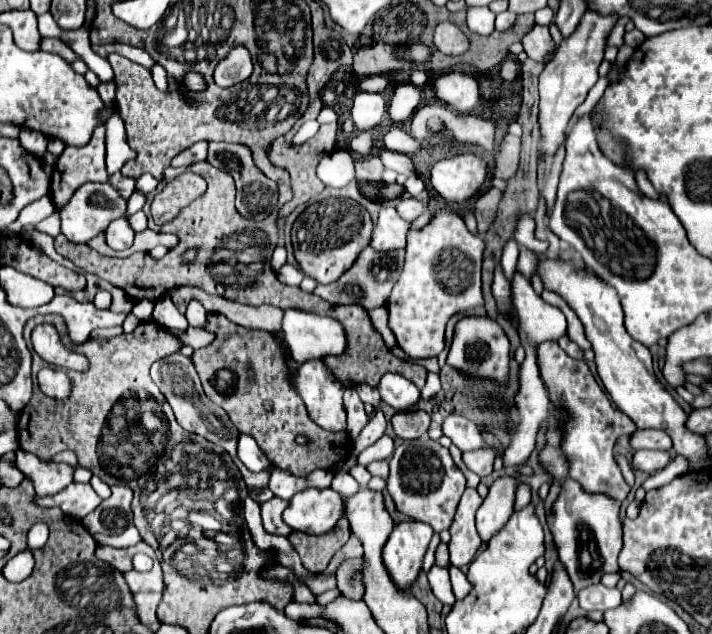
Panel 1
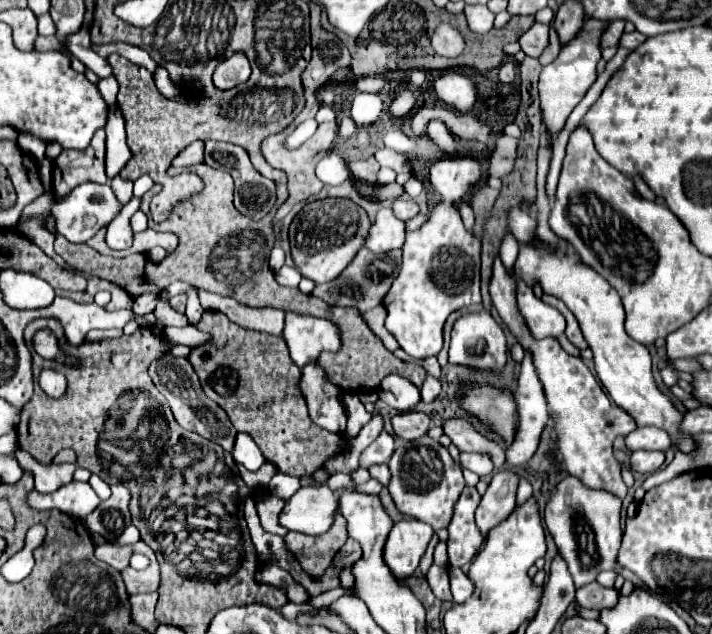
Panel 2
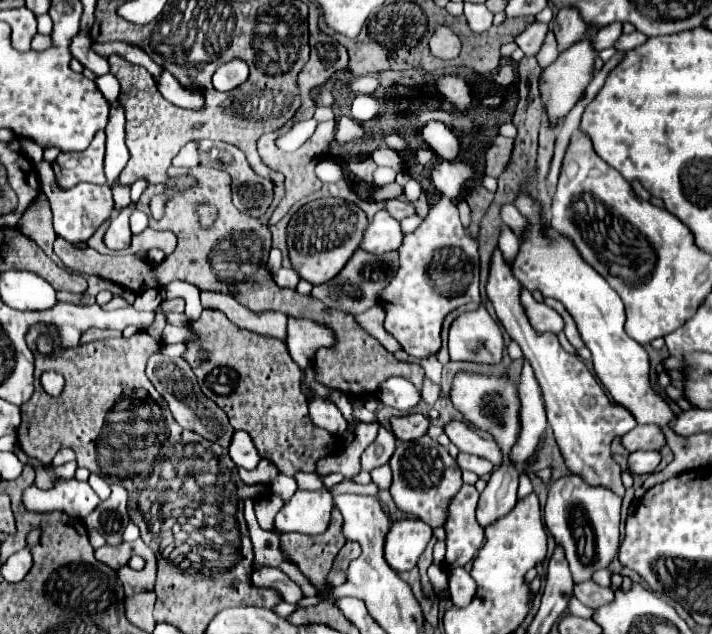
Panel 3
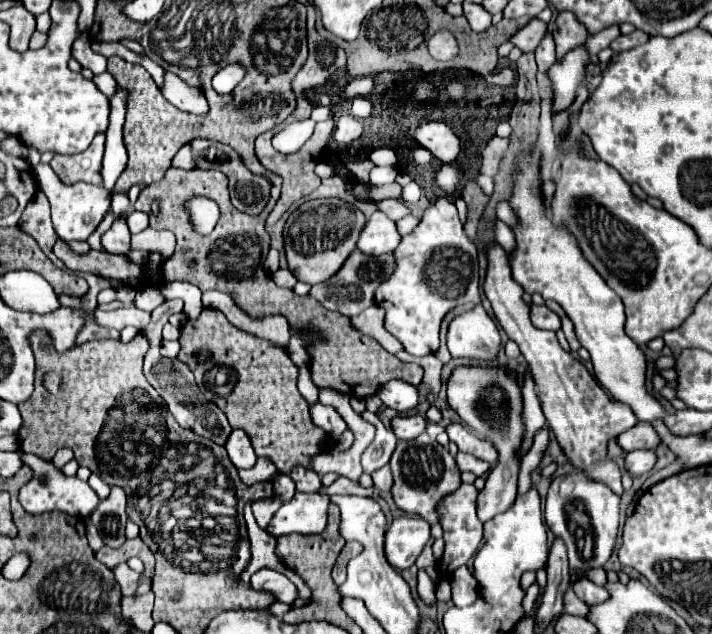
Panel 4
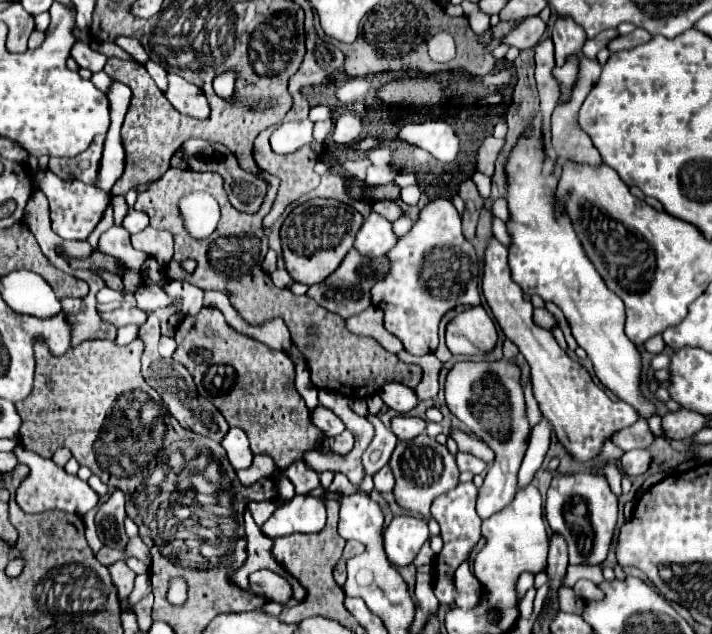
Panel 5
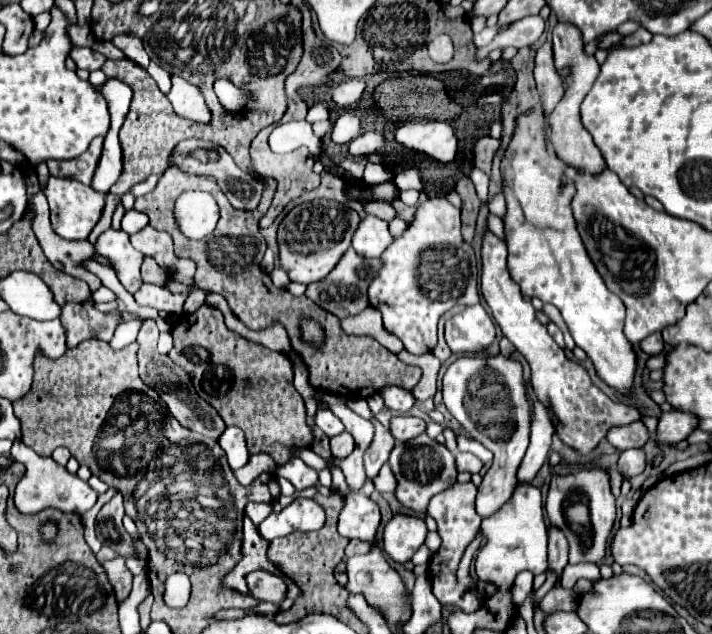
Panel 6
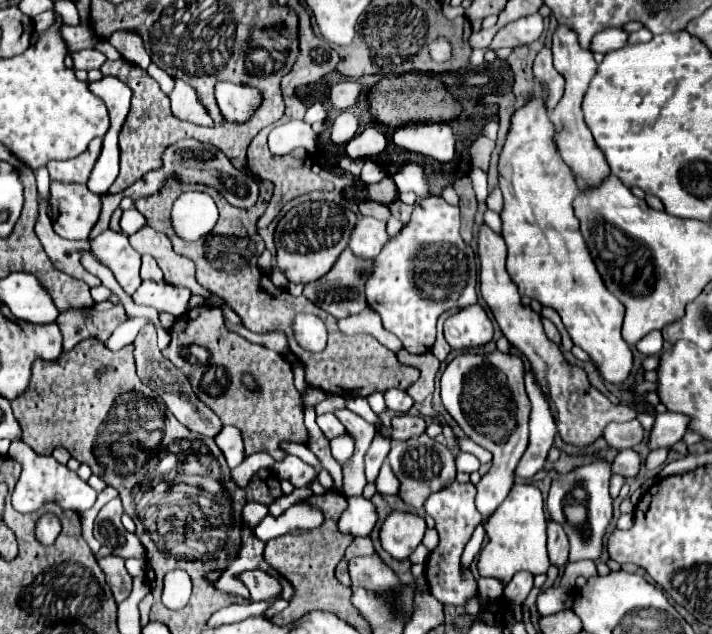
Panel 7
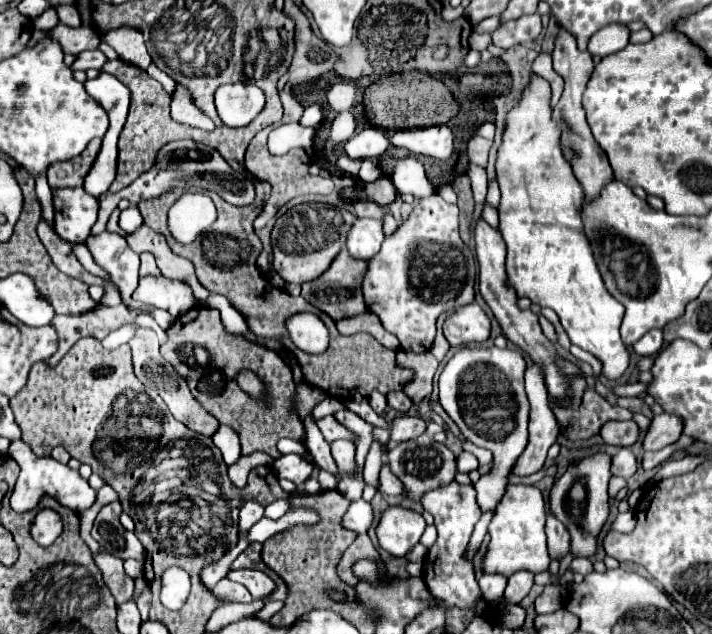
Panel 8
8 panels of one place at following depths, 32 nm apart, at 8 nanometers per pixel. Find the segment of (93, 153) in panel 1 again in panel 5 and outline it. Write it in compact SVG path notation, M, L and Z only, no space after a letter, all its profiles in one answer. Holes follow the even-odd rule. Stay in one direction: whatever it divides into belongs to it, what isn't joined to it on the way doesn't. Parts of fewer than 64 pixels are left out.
M97 135L86 152L74 158L50 158L50 170L62 180L82 180L86 184L96 184L100 158L104 147L105 136Z

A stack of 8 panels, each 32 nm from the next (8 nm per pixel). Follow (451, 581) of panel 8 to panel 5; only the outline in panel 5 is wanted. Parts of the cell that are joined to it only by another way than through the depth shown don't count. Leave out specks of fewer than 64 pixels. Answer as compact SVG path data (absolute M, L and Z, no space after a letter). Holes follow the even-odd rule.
M458 484L454 490L438 496L432 504L432 516L436 518L436 522L440 524L442 530L442 538L444 538L444 548L438 554L436 562L434 562L434 570L436 576L440 580L434 583L434 594L438 598L438 602L444 604L452 604L456 598L456 588L454 586L454 570L466 560L470 558L470 554L474 552L474 548L478 546L482 534L480 534L480 516L476 514L476 486L474 484Z

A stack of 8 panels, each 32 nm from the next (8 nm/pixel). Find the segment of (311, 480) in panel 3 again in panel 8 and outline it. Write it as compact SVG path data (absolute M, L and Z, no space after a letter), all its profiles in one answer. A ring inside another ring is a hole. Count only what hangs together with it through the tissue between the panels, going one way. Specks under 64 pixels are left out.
M288 454L274 462L274 472L278 478L286 478L302 488L302 484L314 474L314 466L296 454Z

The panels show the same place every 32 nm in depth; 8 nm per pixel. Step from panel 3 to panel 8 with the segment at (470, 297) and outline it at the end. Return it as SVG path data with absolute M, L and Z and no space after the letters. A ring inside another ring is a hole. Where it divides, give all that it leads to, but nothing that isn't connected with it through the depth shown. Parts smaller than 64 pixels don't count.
M432 194L432 196L422 198L422 200L418 200L418 202L414 204L414 210L412 210L410 218L408 218L406 222L402 222L400 228L398 228L392 236L388 236L388 238L384 240L382 250L380 250L372 260L368 260L368 270L366 270L366 276L364 276L364 300L366 300L368 310L374 312L374 314L380 318L382 326L384 326L388 332L392 332L394 336L398 336L402 350L406 350L406 352L426 352L426 350L430 350L430 346L432 346L432 342L434 342L438 316L440 316L442 312L454 310L456 306L466 306L466 304L474 302L474 280L476 280L476 258L474 258L472 250L460 240L460 234L458 234L458 206L444 202L438 194Z

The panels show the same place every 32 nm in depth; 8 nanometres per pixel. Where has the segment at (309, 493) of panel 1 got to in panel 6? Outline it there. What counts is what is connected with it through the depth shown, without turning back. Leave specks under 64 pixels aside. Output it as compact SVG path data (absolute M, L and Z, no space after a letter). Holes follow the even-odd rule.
M296 498L280 512L272 512L258 528L260 536L274 540L292 532L314 532L324 526L324 508L312 498Z

